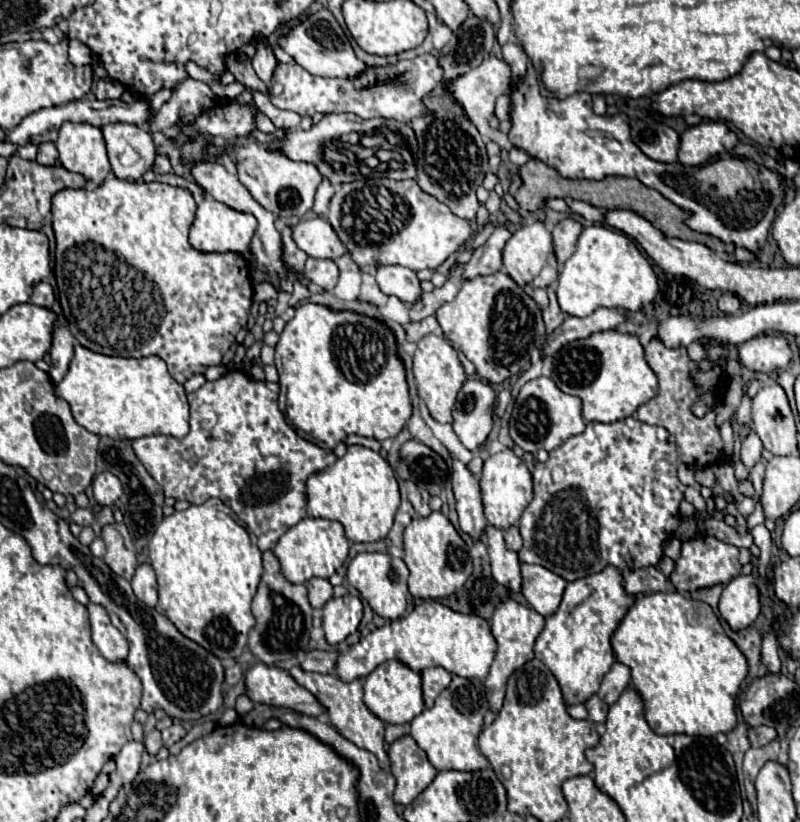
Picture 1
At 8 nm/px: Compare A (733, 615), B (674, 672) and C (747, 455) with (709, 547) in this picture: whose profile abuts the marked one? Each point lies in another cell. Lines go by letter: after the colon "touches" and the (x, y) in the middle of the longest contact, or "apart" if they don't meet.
A: touches (732, 578)
B: touches (681, 592)
C: apart

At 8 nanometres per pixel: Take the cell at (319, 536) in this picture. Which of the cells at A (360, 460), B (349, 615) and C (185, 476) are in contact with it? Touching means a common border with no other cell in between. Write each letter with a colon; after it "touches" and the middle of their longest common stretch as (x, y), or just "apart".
A: touches (334, 520)
B: apart
C: touches (287, 530)

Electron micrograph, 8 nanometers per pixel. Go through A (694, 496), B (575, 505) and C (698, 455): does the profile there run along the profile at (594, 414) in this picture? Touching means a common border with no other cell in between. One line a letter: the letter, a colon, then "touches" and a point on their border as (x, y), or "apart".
A: apart
B: touches (610, 422)
C: touches (656, 378)

